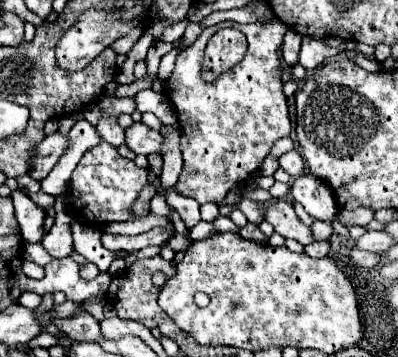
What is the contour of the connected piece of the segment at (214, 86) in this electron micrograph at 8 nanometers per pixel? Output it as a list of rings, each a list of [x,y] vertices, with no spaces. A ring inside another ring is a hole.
[[[278,19],[270,23],[240,25],[234,21],[218,23],[204,29],[200,37],[176,57],[176,69],[168,79],[166,97],[174,105],[178,125],[182,131],[182,157],[184,169],[180,173],[174,191],[184,197],[196,199],[200,205],[210,201],[222,201],[236,185],[244,185],[252,173],[258,171],[272,145],[290,135],[288,105],[282,93],[282,69],[280,69],[280,45],[288,27]],[[232,27],[248,37],[246,57],[220,75],[214,83],[204,83],[200,77],[202,57],[208,39],[224,29]]]

